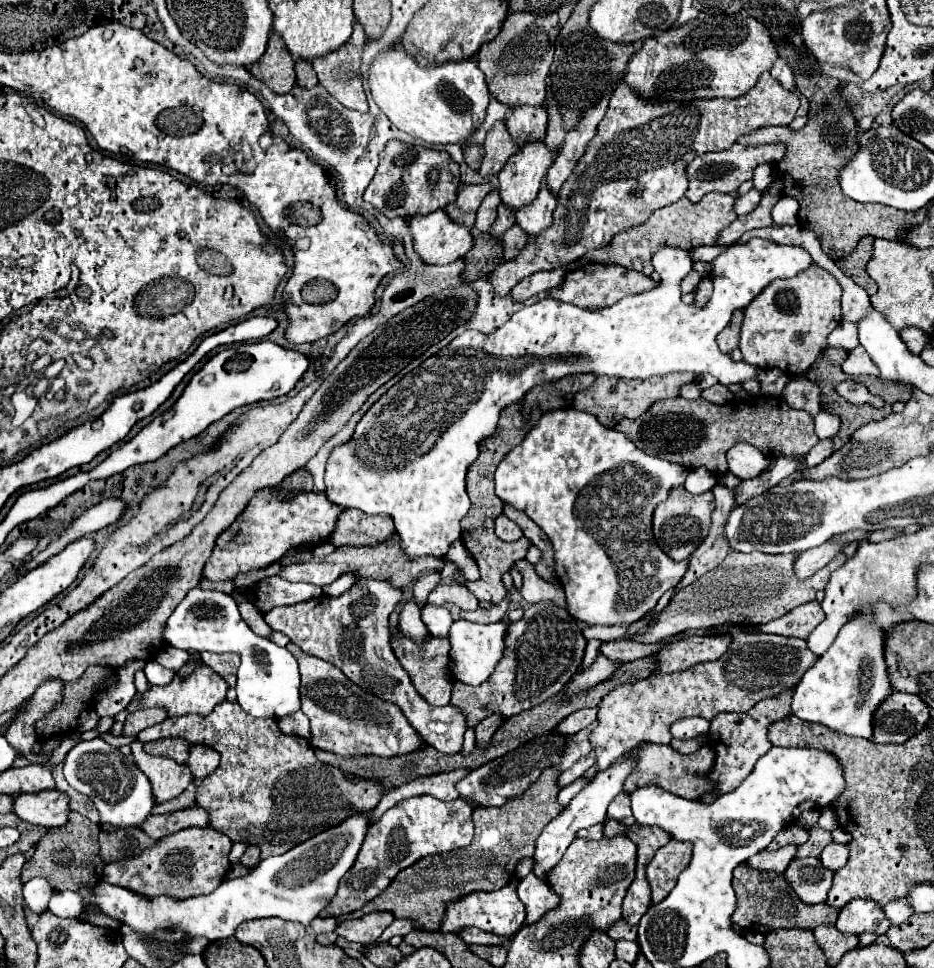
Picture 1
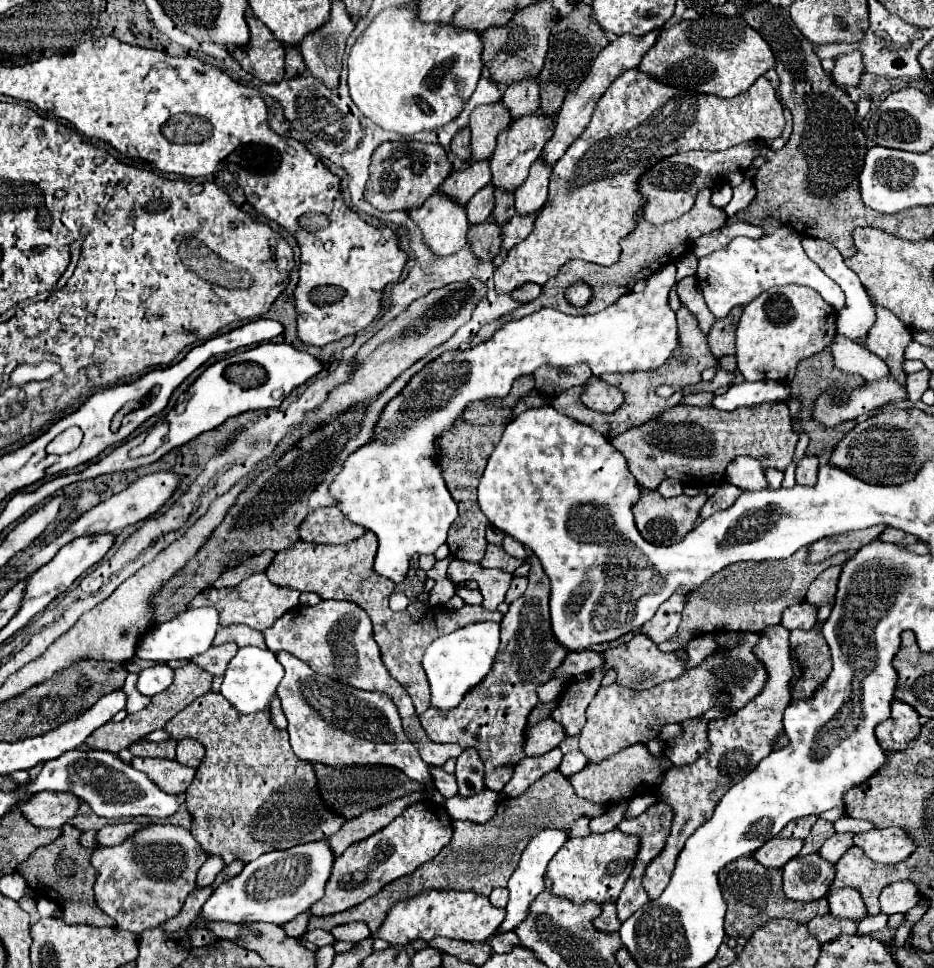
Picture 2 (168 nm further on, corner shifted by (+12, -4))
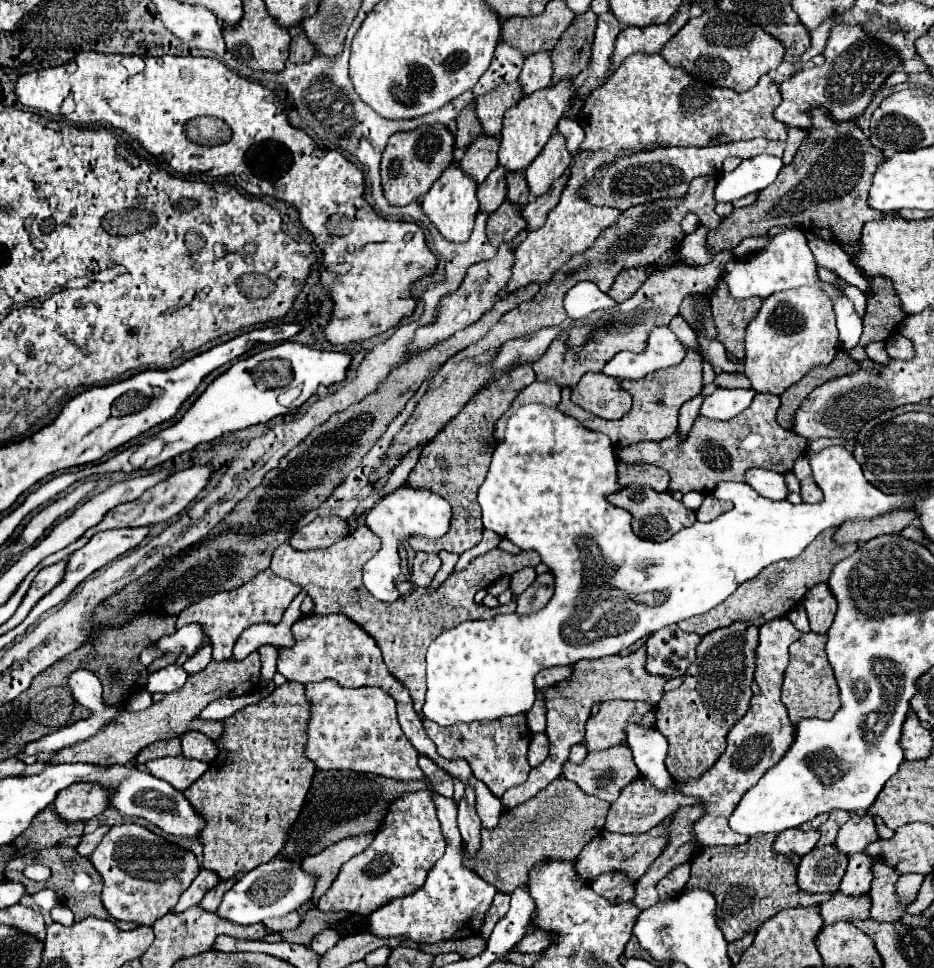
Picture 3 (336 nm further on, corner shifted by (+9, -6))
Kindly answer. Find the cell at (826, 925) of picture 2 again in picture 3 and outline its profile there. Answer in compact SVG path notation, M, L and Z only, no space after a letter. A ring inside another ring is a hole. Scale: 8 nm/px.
M834 892L832 900L828 900L820 906L820 916L822 916L824 924L836 924L840 920L844 920L844 922L866 920L868 914L870 914L870 898L868 896L850 898L840 892Z

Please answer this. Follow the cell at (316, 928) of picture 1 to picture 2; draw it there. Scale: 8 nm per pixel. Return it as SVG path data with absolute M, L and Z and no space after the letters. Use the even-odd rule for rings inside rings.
M301 914L301 916L293 918L291 922L281 924L281 928L285 930L285 934L287 934L287 936L299 938L299 936L303 936L303 932L307 930L307 920L309 920L309 914Z

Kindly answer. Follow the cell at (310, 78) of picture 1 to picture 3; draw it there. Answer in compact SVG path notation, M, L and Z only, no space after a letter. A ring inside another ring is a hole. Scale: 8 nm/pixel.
M302 32L300 36L296 36L294 40L292 40L292 44L290 44L290 62L294 62L294 64L306 64L308 60L312 60L312 56L314 56L316 52L314 52L314 48L312 48L312 44L308 42L308 38L306 38L306 34Z

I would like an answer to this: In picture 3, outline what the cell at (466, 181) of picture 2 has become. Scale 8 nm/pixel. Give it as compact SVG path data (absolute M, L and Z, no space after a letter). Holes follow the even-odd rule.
M478 136L470 148L466 150L464 158L458 162L458 168L472 176L478 184L488 178L488 174L498 166L498 138L488 138L488 136Z

